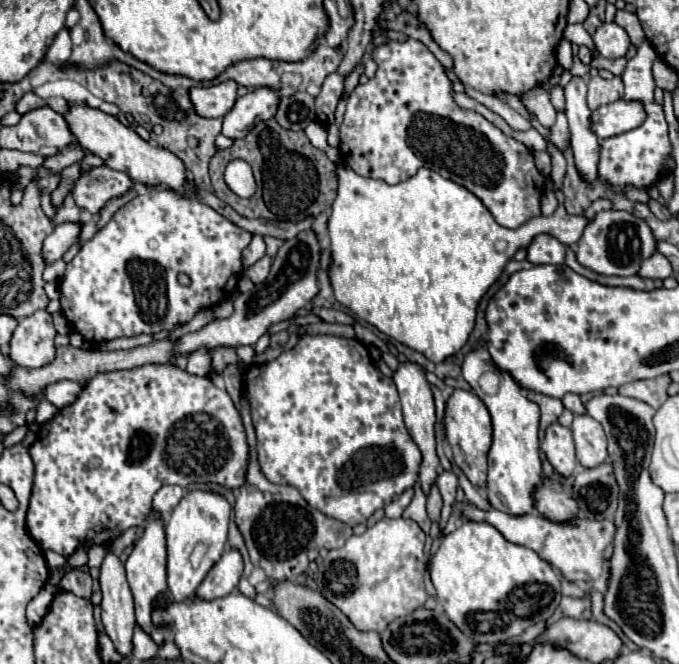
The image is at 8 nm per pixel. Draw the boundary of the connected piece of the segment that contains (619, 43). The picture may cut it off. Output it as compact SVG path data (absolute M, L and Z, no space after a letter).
M614 22L598 26L598 30L592 34L592 40L598 54L604 58L620 58L628 52L630 46L630 38L626 30Z

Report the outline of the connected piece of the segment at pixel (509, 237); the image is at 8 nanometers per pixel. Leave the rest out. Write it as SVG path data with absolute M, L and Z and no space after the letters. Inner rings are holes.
M340 162L338 164L338 196L332 204L332 212L330 212L330 218L328 218L328 232L330 232L330 242L332 242L332 258L334 258L334 264L330 266L330 282L332 282L332 288L334 288L334 296L340 304L344 304L346 308L350 308L356 316L360 316L362 320L370 322L372 326L376 326L380 332L384 332L386 336L402 342L404 346L410 346L412 350L418 350L422 352L428 360L432 362L442 362L446 360L448 356L456 354L468 340L472 328L474 328L474 320L476 320L476 308L482 300L482 296L488 292L488 288L500 278L500 274L504 272L504 266L506 262L516 254L516 250L520 248L526 248L532 238L536 234L552 234L554 238L558 238L562 244L570 246L570 244L576 244L578 238L582 236L582 230L590 224L590 218L586 216L570 216L564 206L558 206L556 212L552 216L538 216L538 218L532 218L530 222L526 222L522 228L518 230L510 230L510 228L504 228L500 226L492 214L488 212L488 208L470 192L466 190L464 186L458 186L456 182L452 180L446 180L442 178L438 172L434 170L428 170L428 168L422 168L418 170L416 176L408 178L406 182L400 182L400 184L386 184L384 180L374 180L374 178L364 178L360 174L356 174L354 170L350 170L350 166L346 166L346 162Z

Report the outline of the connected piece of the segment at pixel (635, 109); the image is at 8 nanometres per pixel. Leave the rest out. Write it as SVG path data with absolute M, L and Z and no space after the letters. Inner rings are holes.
M612 102L600 106L590 114L590 130L598 138L610 138L640 126L644 120L644 108L640 102Z

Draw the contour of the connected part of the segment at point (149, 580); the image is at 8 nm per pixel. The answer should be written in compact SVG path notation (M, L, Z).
M150 510L150 514L144 520L144 532L142 536L134 542L134 548L126 560L126 576L130 590L134 594L134 608L136 608L136 622L154 638L156 644L164 644L172 630L168 628L154 628L152 626L152 608L156 602L158 592L168 592L166 586L166 532L164 532L164 520L158 510Z

